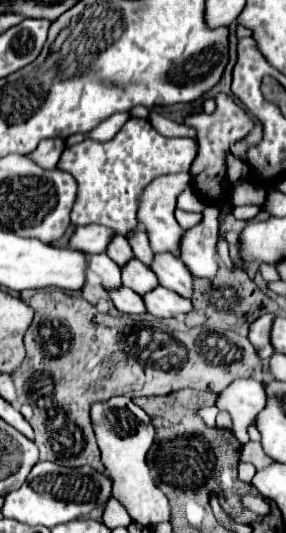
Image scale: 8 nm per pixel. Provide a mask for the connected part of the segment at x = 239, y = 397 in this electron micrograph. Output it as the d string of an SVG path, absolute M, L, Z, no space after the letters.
M254 379L232 381L224 389L224 393L220 393L216 399L216 407L230 413L234 435L242 445L248 443L246 427L254 421L254 417L262 411L264 405L266 405L264 385Z

